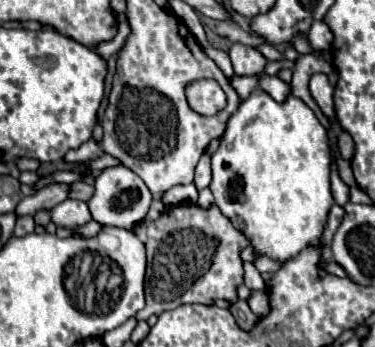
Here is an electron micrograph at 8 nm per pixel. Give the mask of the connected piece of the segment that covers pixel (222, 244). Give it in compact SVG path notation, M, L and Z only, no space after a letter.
M183 204L183 206L175 206L175 208L167 208L155 222L151 222L149 226L147 226L147 230L145 230L145 236L147 236L147 240L145 240L145 246L147 246L147 272L145 272L145 308L143 310L139 310L137 314L135 314L135 318L137 320L147 320L149 316L153 316L153 314L161 314L161 312L165 312L165 310L173 310L173 308L177 308L177 306L181 306L181 304L213 304L213 300L227 300L227 302L235 302L237 300L237 286L239 284L243 284L243 262L241 262L241 258L239 258L239 254L241 254L241 250L245 248L245 246L249 246L249 240L239 232L239 230L235 230L233 226L231 226L231 222L219 212L219 208L217 206L211 206L209 210L203 210L203 208L199 208L199 206L193 206L193 204Z

